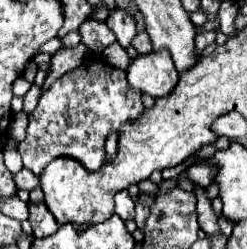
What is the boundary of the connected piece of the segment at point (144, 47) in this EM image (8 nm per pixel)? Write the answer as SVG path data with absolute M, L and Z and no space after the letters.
M143 31L143 33L137 33L137 35L133 37L131 45L135 47L135 51L137 51L137 53L149 53L149 51L153 51L151 41L149 41L149 35L147 35L145 31Z

